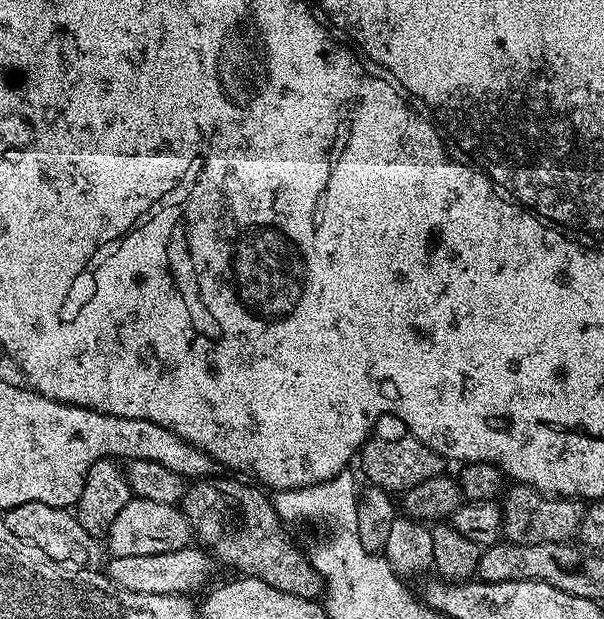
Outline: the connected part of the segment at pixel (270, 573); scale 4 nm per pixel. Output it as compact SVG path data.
M221 475L213 479L198 479L187 488L184 498L184 512L190 521L193 536L198 537L207 550L212 551L213 556L219 562L231 565L235 574L244 577L255 577L268 587L276 587L276 591L284 591L288 595L300 595L304 599L318 599L323 596L324 582L322 576L314 569L309 556L286 534L287 526L284 524L278 512L274 510L274 502L257 484L247 483L242 479L229 481Z

